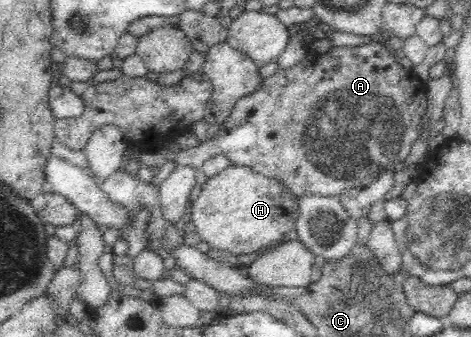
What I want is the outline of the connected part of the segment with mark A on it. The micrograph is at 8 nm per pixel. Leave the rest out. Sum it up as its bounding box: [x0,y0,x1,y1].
[140,42,428,197]

